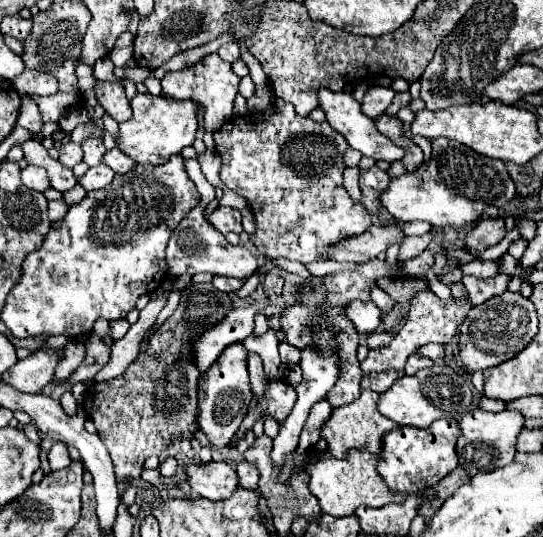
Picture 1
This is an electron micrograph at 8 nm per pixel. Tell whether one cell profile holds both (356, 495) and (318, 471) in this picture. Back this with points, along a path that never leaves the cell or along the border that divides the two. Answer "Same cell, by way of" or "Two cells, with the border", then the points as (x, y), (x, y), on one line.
Same cell, by way of (338, 489)

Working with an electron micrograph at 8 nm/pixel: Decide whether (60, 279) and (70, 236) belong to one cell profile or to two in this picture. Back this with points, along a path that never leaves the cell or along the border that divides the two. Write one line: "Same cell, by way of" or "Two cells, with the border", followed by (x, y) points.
Same cell, by way of (68, 259)

